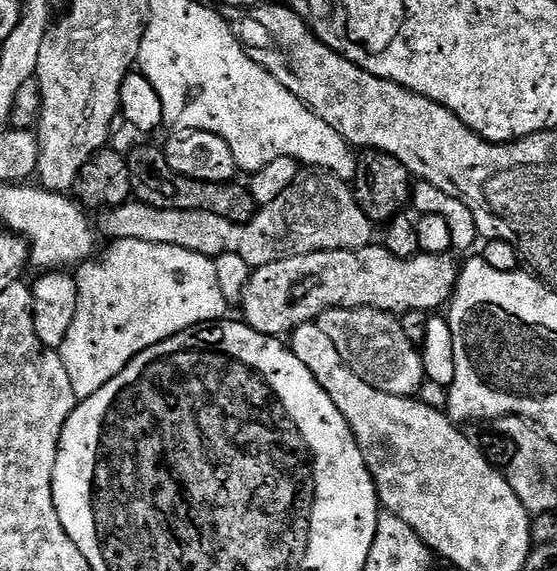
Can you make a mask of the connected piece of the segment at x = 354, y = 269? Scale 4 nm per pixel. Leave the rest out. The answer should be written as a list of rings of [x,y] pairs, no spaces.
[[[370,243],[362,249],[332,249],[315,251],[307,255],[295,255],[275,263],[256,266],[252,270],[245,289],[241,292],[239,308],[245,312],[244,324],[268,337],[284,338],[292,334],[298,325],[316,322],[324,309],[355,309],[367,307],[384,313],[400,315],[411,311],[437,311],[452,298],[457,288],[459,261],[452,252],[418,253],[416,257],[396,257],[387,251],[384,244]]]

